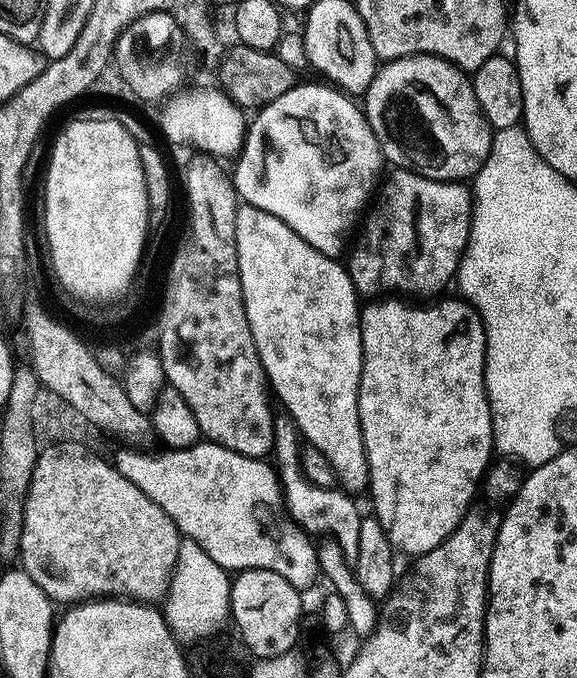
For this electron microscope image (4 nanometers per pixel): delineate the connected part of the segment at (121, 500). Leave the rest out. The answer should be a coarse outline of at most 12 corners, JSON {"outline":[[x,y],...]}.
{"outline":[[91,447],[39,450],[18,560],[159,601],[180,529]]}

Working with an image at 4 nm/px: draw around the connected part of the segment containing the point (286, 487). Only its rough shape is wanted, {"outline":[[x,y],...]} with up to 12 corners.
{"outline":[[287,414],[272,426],[283,507],[297,529],[340,537],[330,490],[304,474],[302,435]]}

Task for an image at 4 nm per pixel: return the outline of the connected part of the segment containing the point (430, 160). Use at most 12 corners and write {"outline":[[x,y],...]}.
{"outline":[[449,60],[377,67],[362,97],[383,159],[473,177],[494,129]]}

